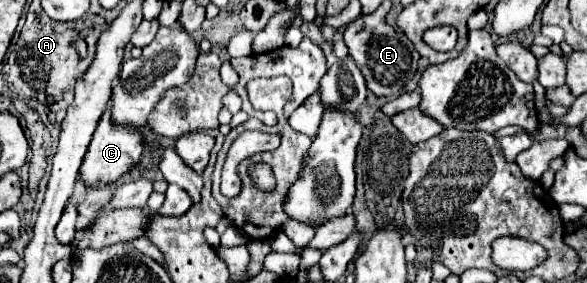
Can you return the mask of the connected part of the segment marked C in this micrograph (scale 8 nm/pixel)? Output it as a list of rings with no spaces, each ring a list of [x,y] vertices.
[[[105,111],[97,123],[97,129],[93,133],[93,139],[89,143],[89,149],[83,157],[81,165],[81,177],[83,183],[97,185],[97,187],[107,187],[115,183],[121,175],[131,171],[143,153],[143,137],[139,131],[135,131],[131,125],[119,125],[111,119],[111,111]]]

